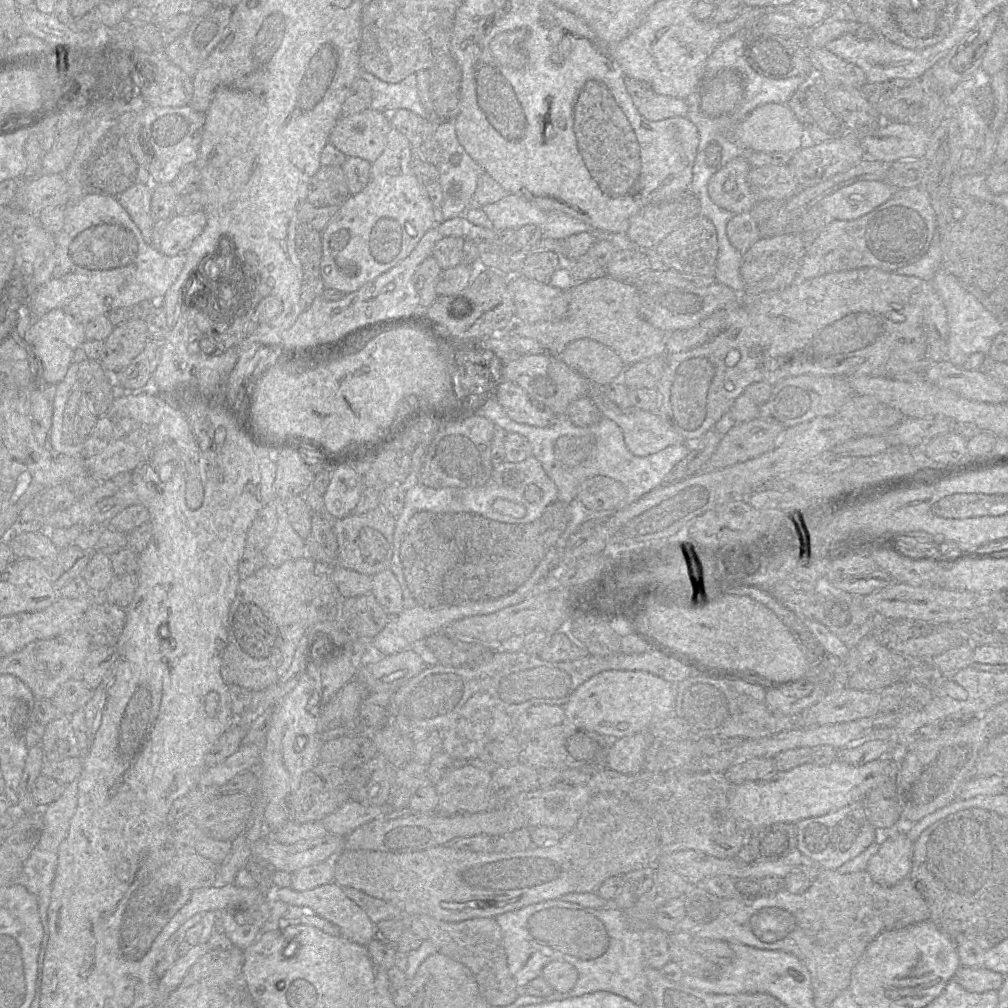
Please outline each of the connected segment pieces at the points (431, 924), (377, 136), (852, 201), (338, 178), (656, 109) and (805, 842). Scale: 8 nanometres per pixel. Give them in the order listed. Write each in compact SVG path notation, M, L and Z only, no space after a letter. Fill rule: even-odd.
M429 915L418 916L429 933L437 952L462 963L473 973L479 992L489 1006L506 1006L520 995L520 989L509 971L501 929L494 918L473 918L461 922L446 922Z
M369 107L350 116L341 116L329 136L329 143L347 157L359 157L373 163L383 152L391 129L390 114Z
M862 180L824 197L819 205L831 219L855 220L885 203L897 190L883 180Z
M322 166L310 179L307 201L315 207L341 206L350 196L341 166Z
M630 76L625 78L625 86L640 114L648 120L660 121L687 114L688 106L684 99L658 94Z
M863 799L831 813L801 820L796 826L798 828L796 849L828 870L837 870L845 862L859 855L875 841L879 831L869 823Z

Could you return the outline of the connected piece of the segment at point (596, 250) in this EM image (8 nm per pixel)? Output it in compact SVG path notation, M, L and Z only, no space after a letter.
M596 241L586 254L576 260L569 260L570 279L575 283L582 283L599 275L606 275L606 266L617 251L609 241Z

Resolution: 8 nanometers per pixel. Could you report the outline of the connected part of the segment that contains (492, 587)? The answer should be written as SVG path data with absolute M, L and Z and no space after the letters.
M558 499L546 507L538 520L527 524L502 523L468 512L436 515L438 531L453 543L458 551L458 562L445 574L442 581L442 603L448 605L497 599L518 589L562 536L570 519L568 504Z

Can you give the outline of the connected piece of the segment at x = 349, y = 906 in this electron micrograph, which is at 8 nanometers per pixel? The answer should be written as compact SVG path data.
M332 882L307 891L295 891L292 888L276 888L273 899L281 900L293 906L311 909L318 916L337 925L342 936L353 942L367 946L376 936L376 924L370 920L367 913L352 901L336 883Z

